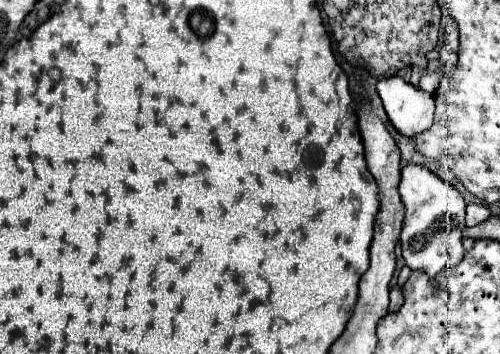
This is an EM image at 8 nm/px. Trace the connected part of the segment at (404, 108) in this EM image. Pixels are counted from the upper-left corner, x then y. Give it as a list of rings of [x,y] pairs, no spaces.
[[[400,76],[378,80],[378,94],[394,128],[404,136],[416,136],[434,122],[434,98],[430,92],[404,82]]]

